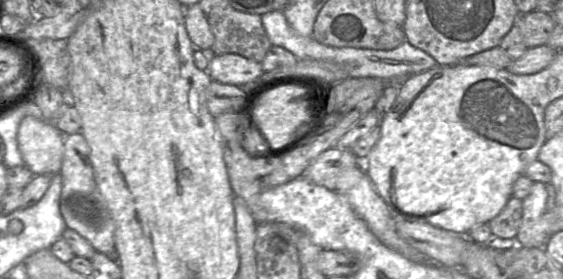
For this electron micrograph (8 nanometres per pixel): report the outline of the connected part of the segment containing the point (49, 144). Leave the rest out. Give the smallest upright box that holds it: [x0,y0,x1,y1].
[17,116,65,175]

